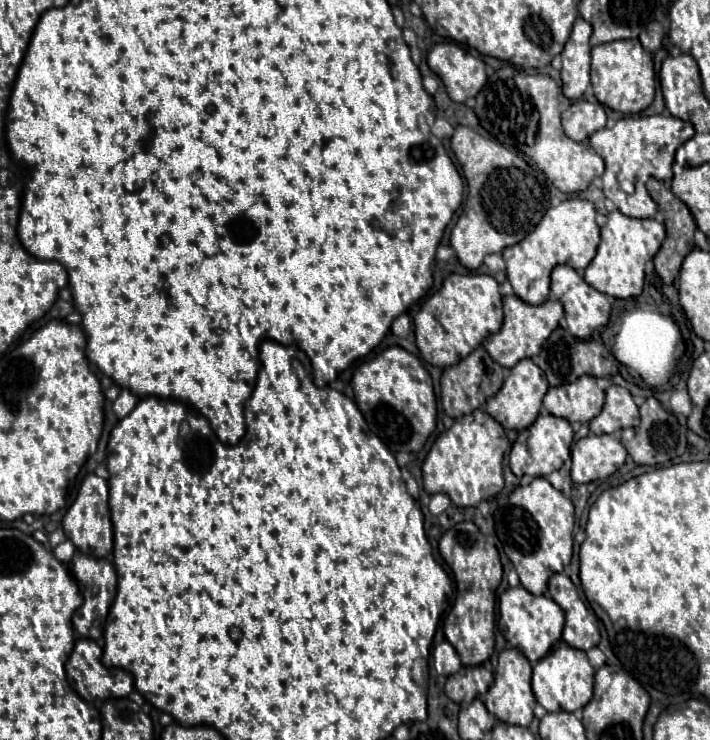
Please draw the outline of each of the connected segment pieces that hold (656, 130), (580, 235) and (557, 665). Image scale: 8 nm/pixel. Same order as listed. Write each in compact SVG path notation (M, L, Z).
M652 115L652 117L624 117L620 119L612 129L600 129L596 133L590 135L590 147L604 159L606 163L606 171L602 175L602 191L604 195L628 217L638 217L638 219L646 219L646 217L654 217L658 207L652 201L652 197L646 191L646 181L650 177L656 179L672 179L672 163L674 163L674 153L676 149L688 141L694 135L694 127L688 121L676 119L676 117L664 117L664 115Z
M566 199L558 207L550 207L532 233L528 233L520 243L506 247L502 253L514 293L526 303L548 301L550 271L556 265L570 265L576 271L582 271L596 255L596 243L600 243L600 227L596 225L596 209L590 201Z
M558 641L544 659L540 659L534 665L532 675L532 691L536 701L546 711L576 711L582 709L588 699L592 699L592 687L594 687L594 669L588 663L588 657L584 651L568 647L568 643Z

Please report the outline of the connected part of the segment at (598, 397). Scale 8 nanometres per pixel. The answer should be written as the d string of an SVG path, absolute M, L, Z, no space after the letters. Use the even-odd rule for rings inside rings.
M582 375L576 383L550 387L544 395L544 407L556 417L564 417L570 423L588 423L594 419L604 405L604 391L596 385L596 379Z

